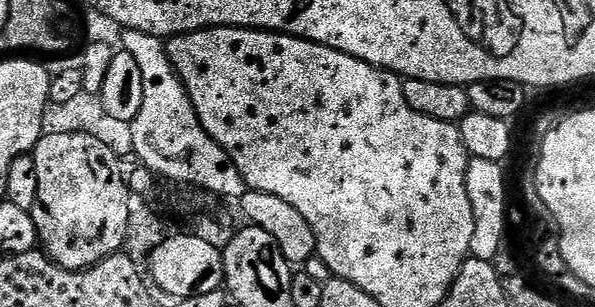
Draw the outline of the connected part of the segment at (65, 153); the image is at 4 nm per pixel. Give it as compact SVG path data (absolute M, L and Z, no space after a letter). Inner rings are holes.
M44 134L31 155L39 173L39 194L32 214L45 255L61 268L80 272L122 251L128 234L128 200L131 195L126 169L121 169L122 157L91 134Z

